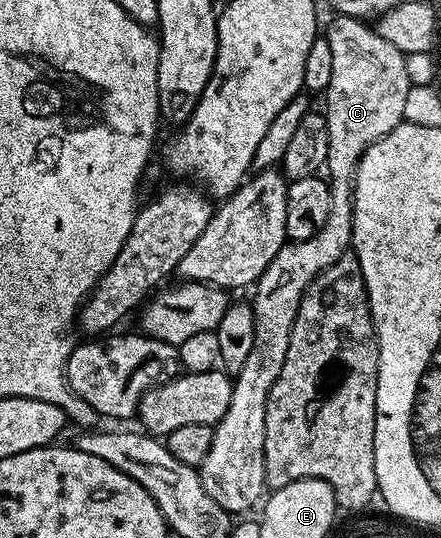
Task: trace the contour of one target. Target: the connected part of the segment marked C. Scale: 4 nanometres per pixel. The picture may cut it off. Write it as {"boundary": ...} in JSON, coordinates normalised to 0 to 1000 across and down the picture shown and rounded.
{"boundary":[[[760,30],[741,48],[737,69],[751,99],[751,139],[737,169],[746,245],[737,323],[751,342],[751,392],[737,424],[728,424],[719,439],[680,450],[653,448],[639,457],[574,533],[574,647],[553,680],[531,697],[528,742],[510,773],[483,796],[483,822],[451,868],[451,890],[465,914],[522,955],[583,941],[599,924],[605,907],[599,892],[601,758],[615,716],[637,699],[646,654],[655,654],[655,625],[687,545],[728,504],[746,500],[776,472],[789,470],[800,431],[805,314],[830,279],[914,225],[918,186],[937,158],[921,106],[825,35]]]}

